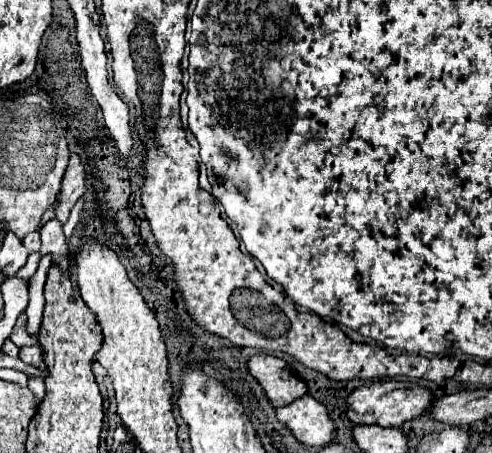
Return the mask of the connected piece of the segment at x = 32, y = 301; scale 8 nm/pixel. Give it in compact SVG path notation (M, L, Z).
M51 256L42 257L35 274L29 280L29 303L25 311L27 315L27 332L31 332L35 336L37 336L37 330L41 326L43 317L45 305L44 285L47 271L52 264L51 260Z

